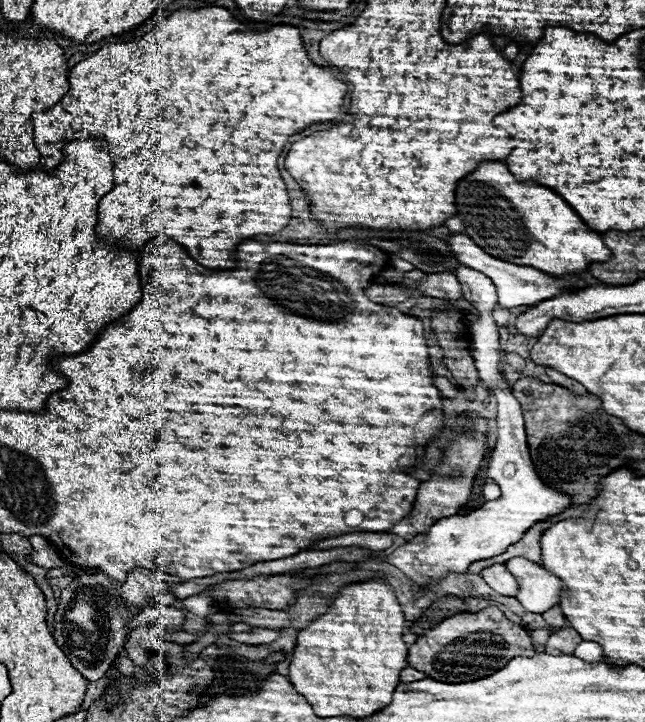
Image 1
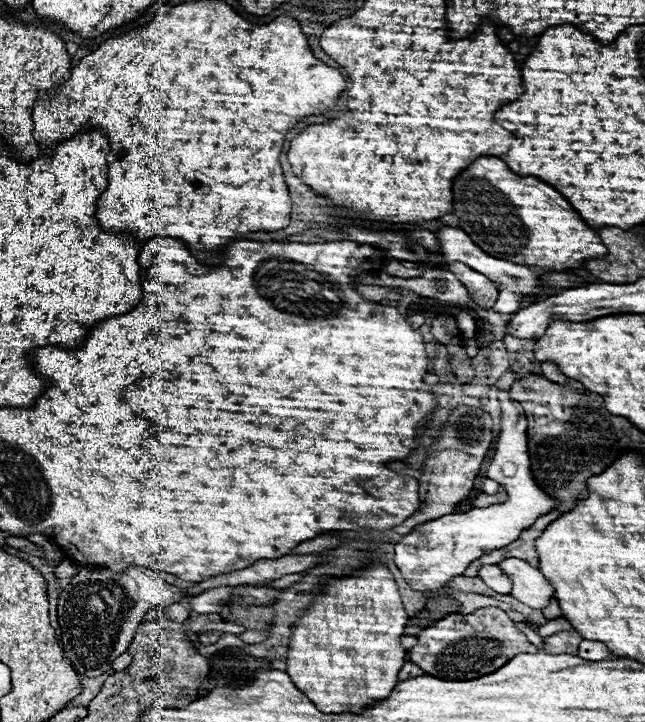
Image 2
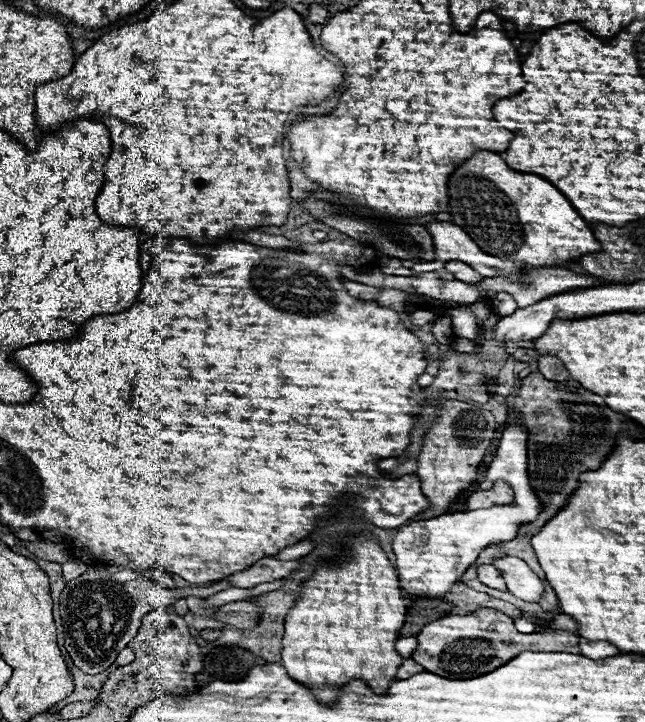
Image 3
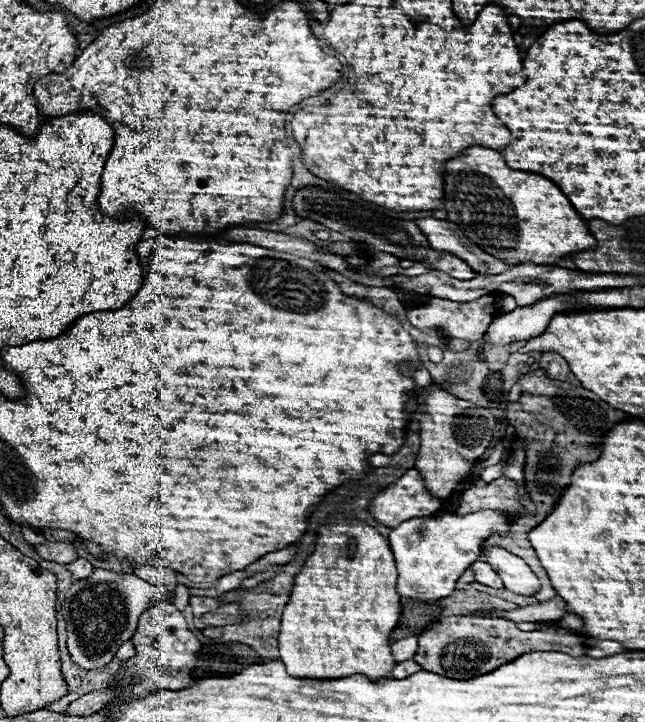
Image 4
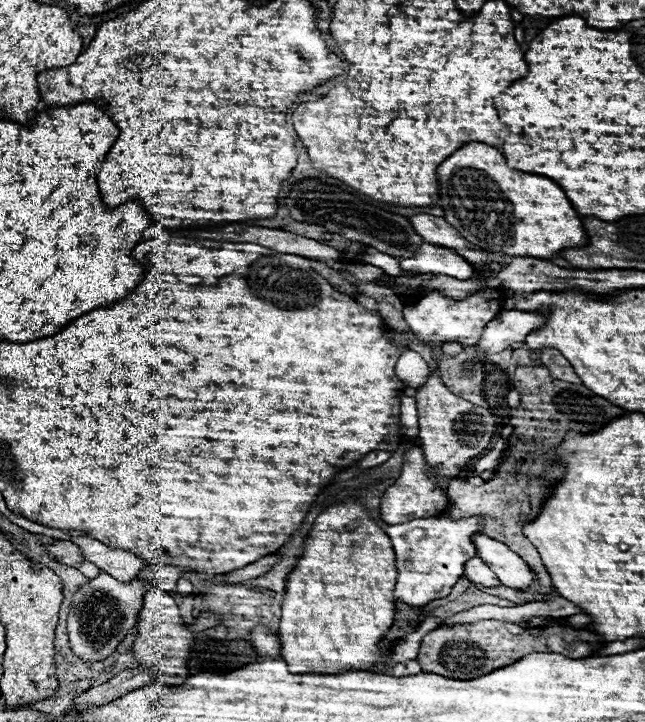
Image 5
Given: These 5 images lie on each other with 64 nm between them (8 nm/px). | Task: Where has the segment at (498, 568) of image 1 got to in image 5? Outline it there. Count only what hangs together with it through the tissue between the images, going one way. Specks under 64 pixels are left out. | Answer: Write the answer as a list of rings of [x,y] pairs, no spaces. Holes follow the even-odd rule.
[[[480,558],[468,560],[464,574],[466,574],[466,576],[470,578],[470,582],[474,582],[474,584],[482,584],[482,586],[488,586],[488,588],[500,586],[498,576],[496,576]]]

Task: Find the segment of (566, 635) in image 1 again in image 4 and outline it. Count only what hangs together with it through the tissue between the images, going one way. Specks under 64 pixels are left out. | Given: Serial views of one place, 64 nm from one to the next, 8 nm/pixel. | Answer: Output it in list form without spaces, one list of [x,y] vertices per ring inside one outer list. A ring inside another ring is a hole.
[[[448,616],[438,618],[428,630],[424,630],[418,636],[418,652],[414,654],[414,660],[422,666],[422,670],[454,678],[454,680],[468,680],[482,674],[488,674],[502,664],[512,662],[520,654],[526,652],[564,652],[572,656],[584,654],[584,642],[586,638],[580,634],[572,634],[564,628],[546,628],[546,630],[534,630],[534,632],[522,632],[516,628],[514,622],[498,616]]]

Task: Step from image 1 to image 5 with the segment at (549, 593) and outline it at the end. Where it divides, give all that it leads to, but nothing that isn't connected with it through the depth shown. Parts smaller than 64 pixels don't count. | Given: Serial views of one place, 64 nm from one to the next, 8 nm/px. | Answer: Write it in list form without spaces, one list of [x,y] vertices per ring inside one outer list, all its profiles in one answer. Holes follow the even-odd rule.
[[[486,534],[474,536],[474,544],[478,550],[478,558],[482,558],[492,568],[492,572],[496,572],[504,586],[514,590],[526,590],[534,584],[534,574],[530,572],[528,564],[510,548],[488,538]]]

